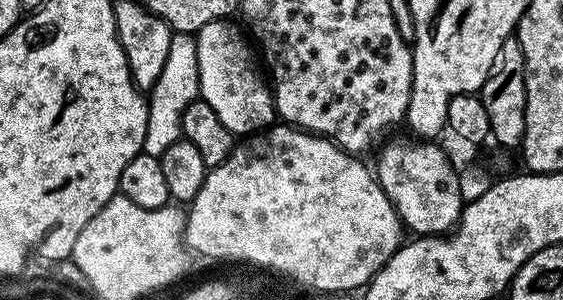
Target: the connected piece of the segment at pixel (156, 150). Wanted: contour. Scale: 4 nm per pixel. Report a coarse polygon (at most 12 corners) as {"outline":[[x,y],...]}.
{"outline":[[173,32],[148,91],[142,151],[181,140],[182,111],[199,98],[195,36]]}

